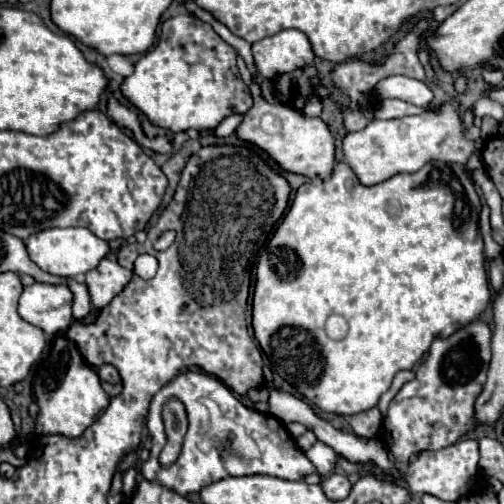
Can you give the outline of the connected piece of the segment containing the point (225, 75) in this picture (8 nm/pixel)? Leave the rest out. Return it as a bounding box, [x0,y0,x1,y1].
[120,14,252,132]

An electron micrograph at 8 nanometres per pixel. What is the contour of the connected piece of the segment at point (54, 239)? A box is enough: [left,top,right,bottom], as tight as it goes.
[26,228,108,278]

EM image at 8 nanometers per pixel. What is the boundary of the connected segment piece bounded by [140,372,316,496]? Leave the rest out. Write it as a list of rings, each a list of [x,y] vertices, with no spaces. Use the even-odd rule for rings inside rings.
[[[180,372],[174,380],[170,380],[152,398],[146,426],[148,426],[148,434],[152,438],[152,450],[150,450],[150,458],[146,462],[142,462],[142,468],[140,468],[142,476],[150,482],[162,484],[164,488],[168,488],[180,496],[198,494],[202,488],[206,488],[222,478],[228,478],[228,476],[268,474],[268,476],[276,476],[276,478],[284,478],[284,480],[302,480],[304,476],[316,472],[314,464],[306,458],[304,452],[300,452],[294,438],[288,434],[288,430],[282,426],[282,422],[278,418],[274,418],[270,414],[262,414],[252,408],[246,408],[234,396],[234,392],[226,388],[224,382],[220,382],[216,376],[210,376],[206,372]],[[172,398],[180,400],[186,406],[188,430],[184,436],[182,452],[180,452],[178,460],[170,466],[162,466],[158,456],[160,456],[164,444],[168,442],[166,432],[164,432],[164,422],[162,422],[162,410],[164,410],[164,404]],[[202,398],[216,402],[216,406],[220,408],[224,418],[230,418],[244,428],[248,438],[244,438],[242,446],[240,446],[240,438],[236,438],[236,436],[228,436],[226,440],[208,438],[210,412],[204,404],[200,403],[199,400]]]

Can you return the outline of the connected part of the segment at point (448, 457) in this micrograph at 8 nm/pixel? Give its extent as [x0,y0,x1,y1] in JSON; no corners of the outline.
[404,440,478,502]

